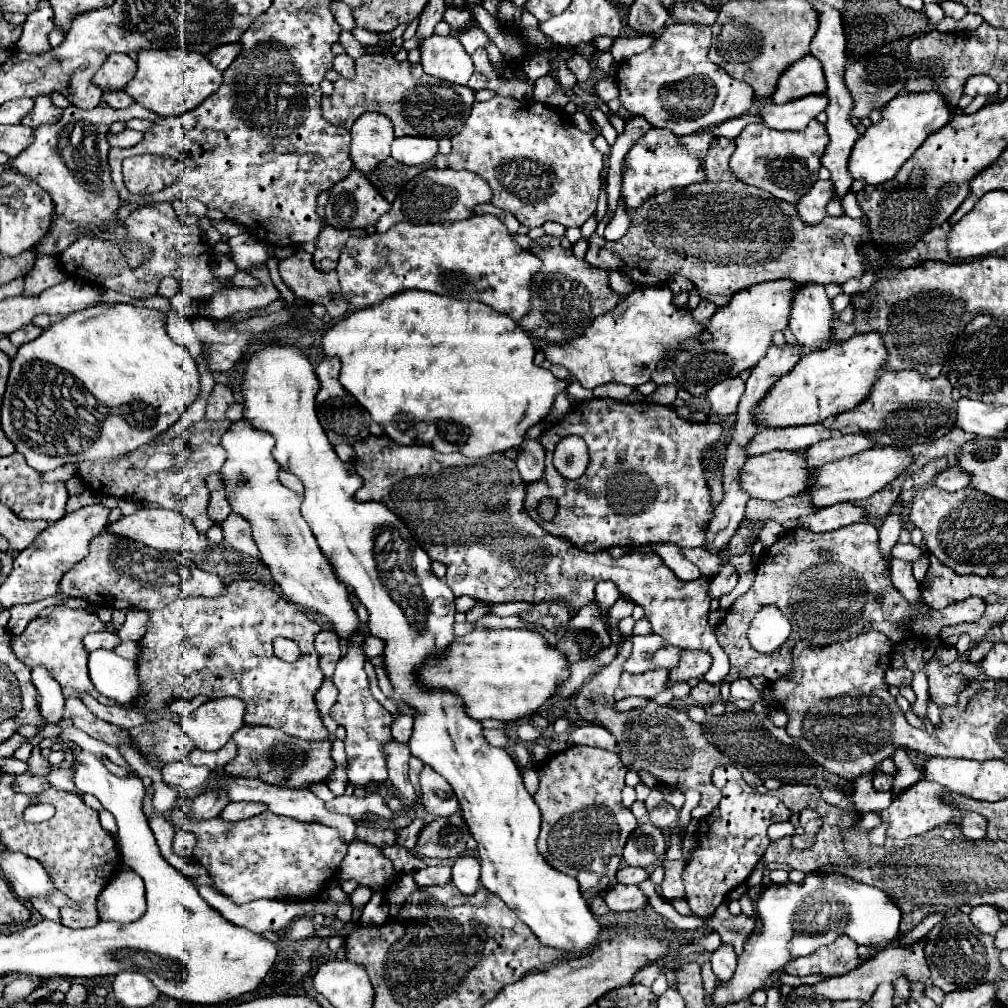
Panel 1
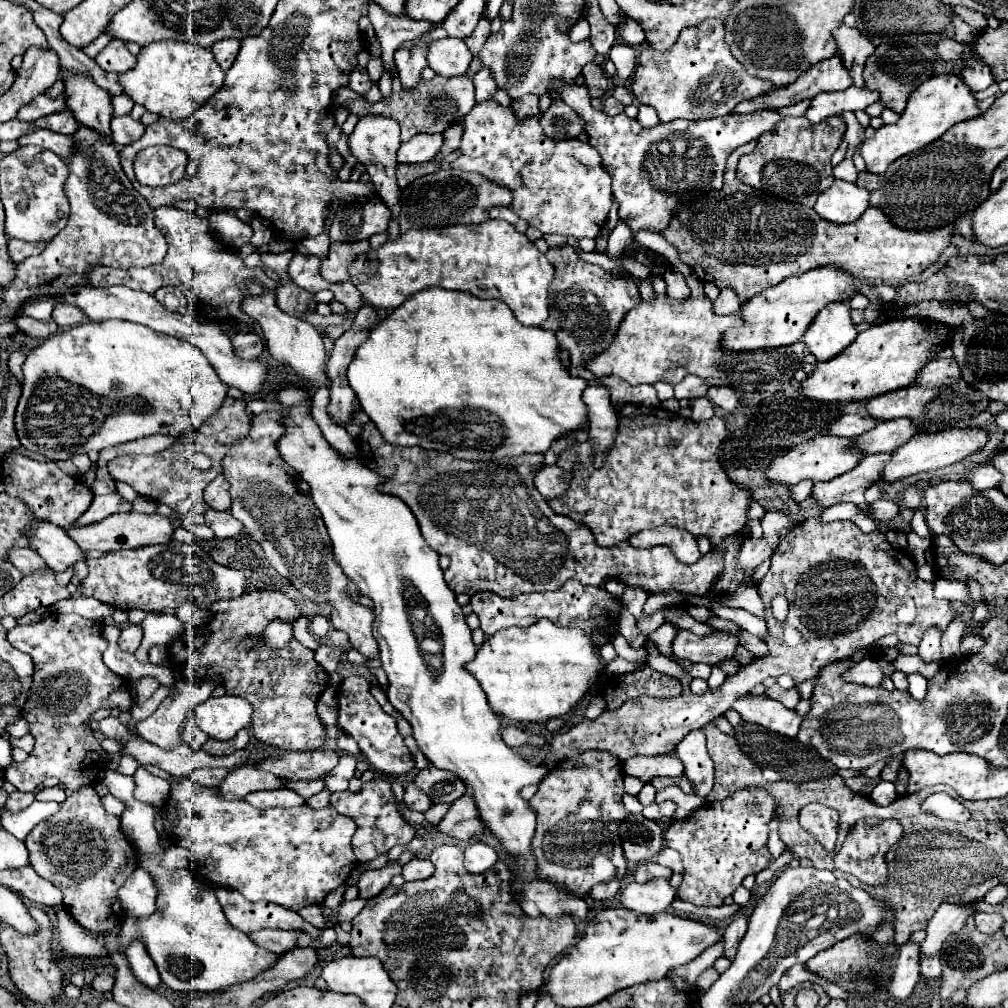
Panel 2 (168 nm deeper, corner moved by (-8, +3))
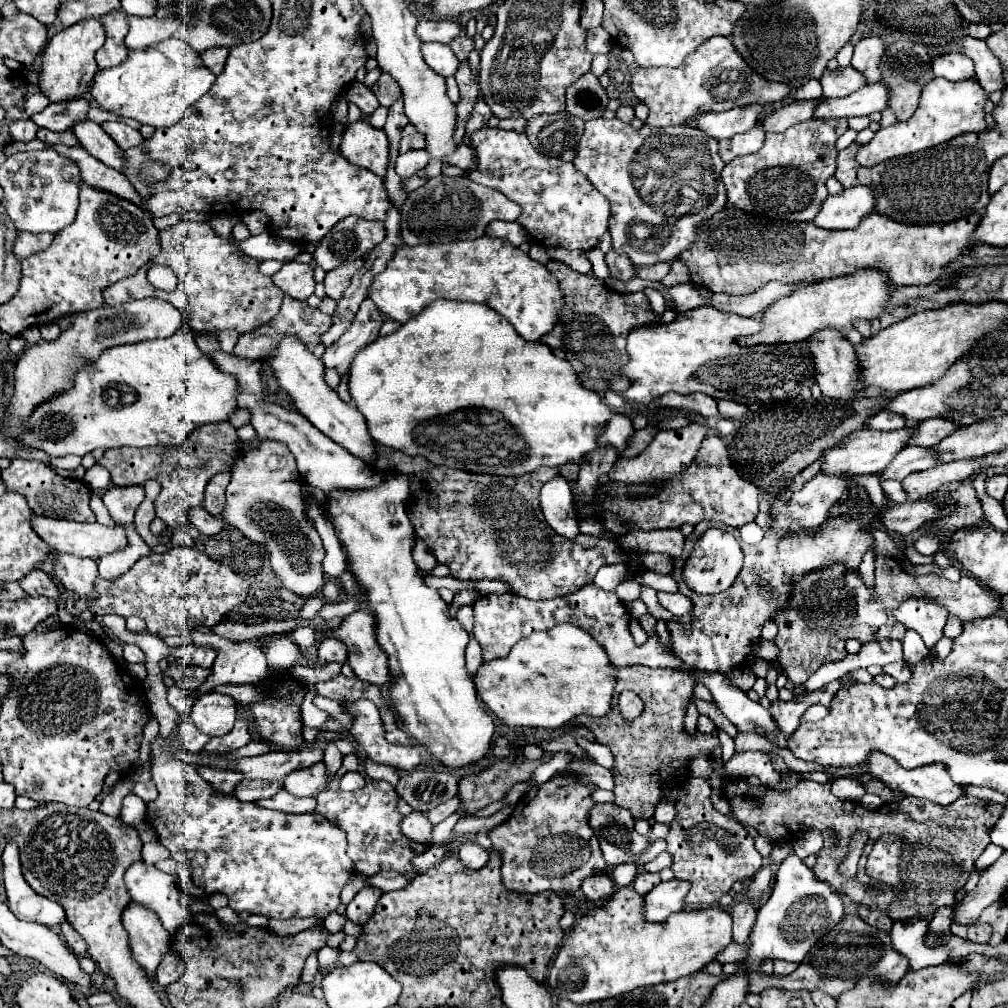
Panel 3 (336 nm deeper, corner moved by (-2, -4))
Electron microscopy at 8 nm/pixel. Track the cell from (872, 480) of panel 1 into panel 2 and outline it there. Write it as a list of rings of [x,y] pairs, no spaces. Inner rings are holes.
[[[946,429],[946,431],[938,431],[938,433],[920,433],[916,437],[912,437],[912,441],[908,441],[906,445],[902,445],[900,449],[896,449],[892,453],[890,463],[884,469],[884,481],[892,483],[904,477],[910,477],[914,473],[920,471],[934,471],[952,463],[962,461],[964,457],[980,451],[988,441],[990,441],[990,431],[986,429]]]

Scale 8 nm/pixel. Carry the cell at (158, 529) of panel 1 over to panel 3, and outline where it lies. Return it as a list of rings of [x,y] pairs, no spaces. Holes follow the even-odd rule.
[[[32,516],[32,526],[36,530],[36,534],[50,544],[50,548],[58,550],[58,552],[68,552],[74,556],[82,556],[82,558],[102,558],[106,554],[118,552],[122,548],[126,548],[128,538],[126,538],[126,528],[116,524],[116,526],[104,526],[104,524],[80,524],[80,522],[70,522],[70,520],[54,520],[54,518],[42,518],[42,516]]]

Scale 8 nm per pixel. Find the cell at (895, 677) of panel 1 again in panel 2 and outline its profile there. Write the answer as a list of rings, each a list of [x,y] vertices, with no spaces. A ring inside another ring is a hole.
[[[866,657],[860,663],[856,663],[856,667],[848,669],[844,673],[846,681],[852,683],[860,683],[860,685],[868,685],[868,687],[878,687],[884,675],[892,675],[894,667],[884,661],[884,659],[876,659],[876,657]]]

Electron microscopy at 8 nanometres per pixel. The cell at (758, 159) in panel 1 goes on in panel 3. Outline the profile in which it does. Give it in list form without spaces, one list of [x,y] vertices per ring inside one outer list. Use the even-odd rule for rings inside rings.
[[[806,120],[788,128],[784,134],[766,134],[764,146],[748,156],[734,158],[722,170],[728,202],[768,218],[812,222],[826,200],[826,180],[836,170],[836,140],[848,130],[848,122],[838,120]]]

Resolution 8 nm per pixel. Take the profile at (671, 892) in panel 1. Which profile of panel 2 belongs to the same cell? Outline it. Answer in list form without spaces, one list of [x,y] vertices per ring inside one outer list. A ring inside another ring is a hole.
[[[664,847],[664,849],[656,855],[656,863],[664,865],[664,867],[670,867],[674,873],[682,873],[682,871],[684,871],[680,853],[676,853],[676,851],[670,849],[670,847]]]

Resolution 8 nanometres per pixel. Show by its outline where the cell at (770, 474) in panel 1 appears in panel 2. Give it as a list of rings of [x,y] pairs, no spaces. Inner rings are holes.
[[[820,435],[812,441],[806,441],[794,449],[790,449],[782,459],[774,461],[768,467],[768,477],[782,485],[796,485],[802,479],[812,481],[830,481],[846,471],[852,471],[862,459],[862,453],[856,449],[854,439],[850,437],[836,437],[836,435]]]

